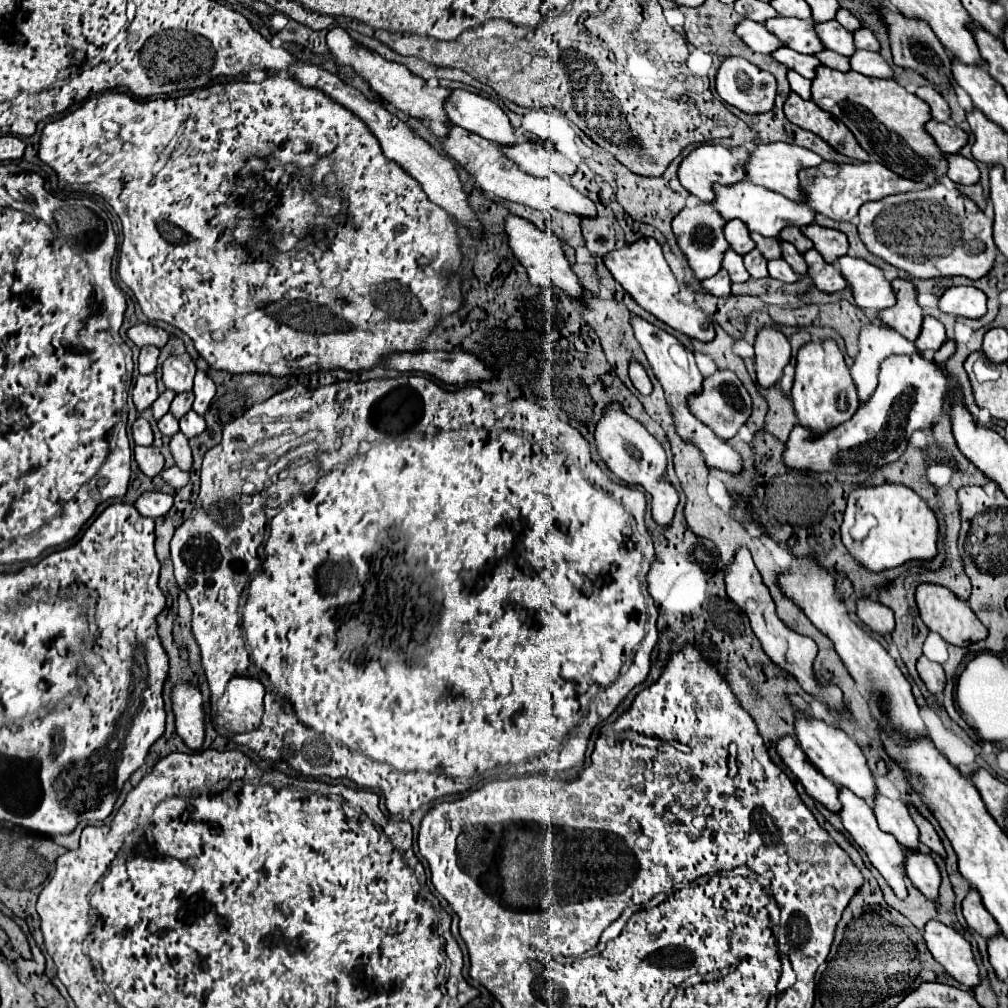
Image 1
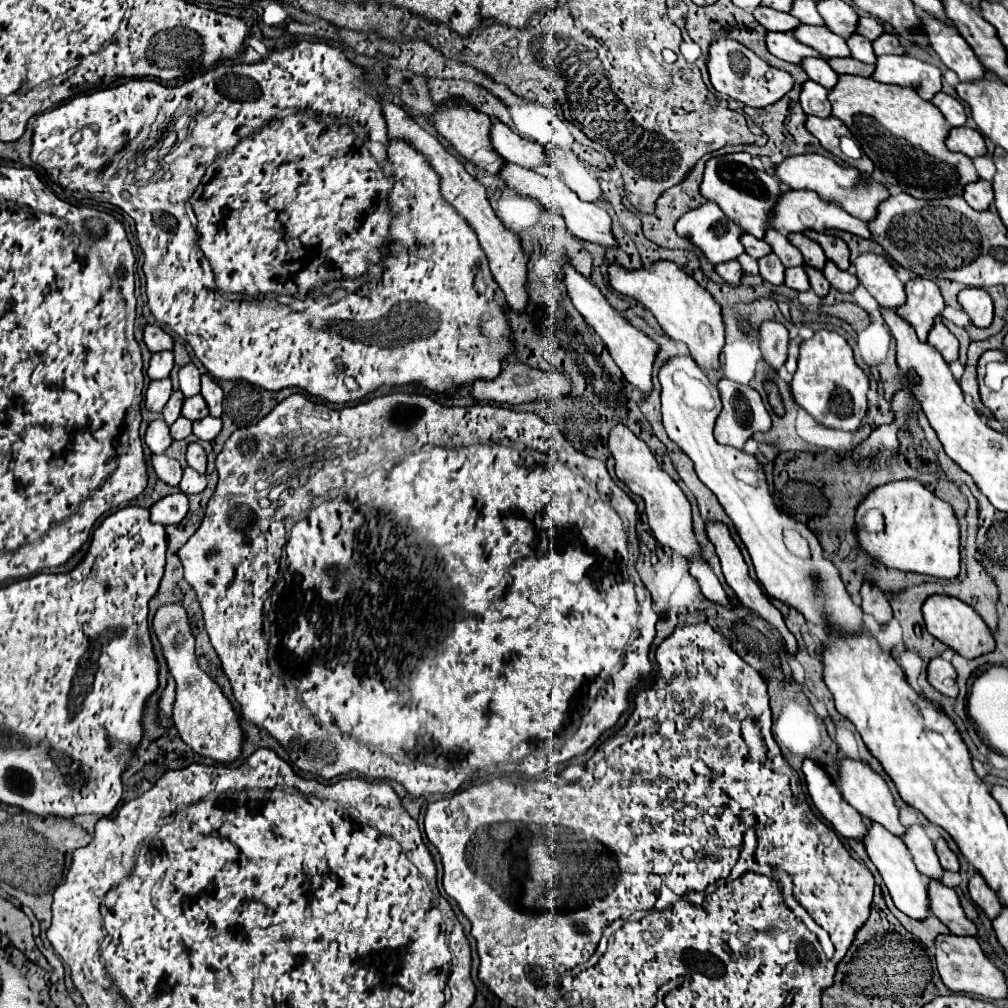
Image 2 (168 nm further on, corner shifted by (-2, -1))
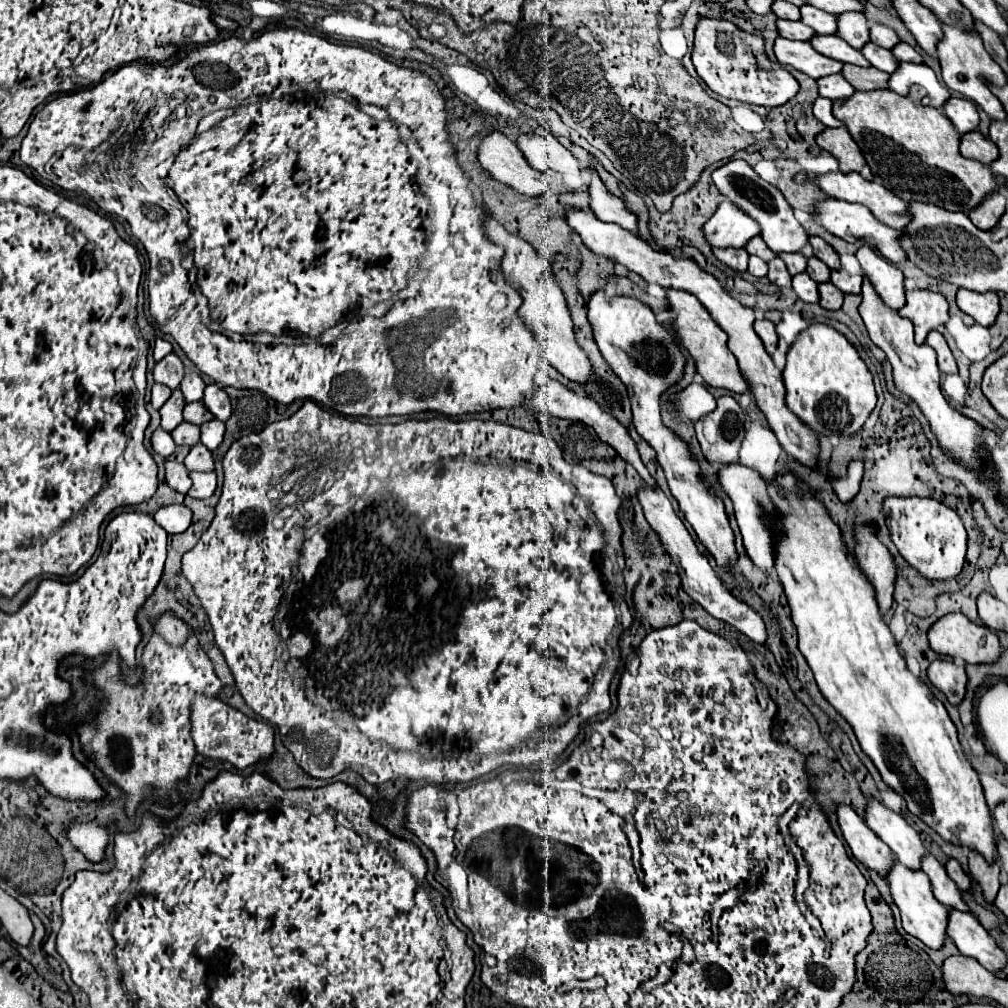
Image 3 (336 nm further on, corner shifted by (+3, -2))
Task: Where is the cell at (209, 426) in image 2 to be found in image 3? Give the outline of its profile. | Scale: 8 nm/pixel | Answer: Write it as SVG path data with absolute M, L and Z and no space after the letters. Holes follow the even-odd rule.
M211 419L201 425L201 443L207 449L215 449L223 441L223 433L225 433L225 423Z

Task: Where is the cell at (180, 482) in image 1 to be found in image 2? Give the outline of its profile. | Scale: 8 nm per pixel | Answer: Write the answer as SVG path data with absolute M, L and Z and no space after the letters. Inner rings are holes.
M186 468L186 470L184 470L184 476L182 476L182 482L180 482L180 490L190 496L190 494L204 492L206 484L208 484L208 478L206 478L204 474L198 474L196 470Z

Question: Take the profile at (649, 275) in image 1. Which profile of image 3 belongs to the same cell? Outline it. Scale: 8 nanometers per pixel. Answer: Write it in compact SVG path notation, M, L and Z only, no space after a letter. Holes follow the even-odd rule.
M665 289L665 293L667 293L667 309L671 313L675 313L671 327L677 335L677 339L681 341L683 349L693 357L695 369L705 379L705 383L709 383L711 387L729 389L733 393L747 391L747 383L739 373L737 359L731 355L731 351L727 347L725 331L711 319L709 311L699 303L699 299L691 293L679 291L679 289Z

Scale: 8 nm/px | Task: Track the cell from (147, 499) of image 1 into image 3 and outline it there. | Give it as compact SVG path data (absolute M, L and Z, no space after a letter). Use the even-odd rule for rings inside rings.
M165 505L155 515L155 521L167 531L167 533L183 533L191 525L191 509L185 505Z

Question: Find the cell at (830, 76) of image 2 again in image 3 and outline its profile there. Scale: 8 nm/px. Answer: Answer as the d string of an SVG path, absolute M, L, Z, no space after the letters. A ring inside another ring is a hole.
M839 73L817 79L817 85L819 85L819 95L823 95L823 97L827 97L831 101L833 99L845 99L845 97L855 93L855 89Z

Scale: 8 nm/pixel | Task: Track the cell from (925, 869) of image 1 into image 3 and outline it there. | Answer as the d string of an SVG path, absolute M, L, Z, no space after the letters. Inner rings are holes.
M949 909L947 935L953 939L963 955L975 957L985 969L999 971L1005 967L1005 953L997 947L993 937L981 927L973 913Z

